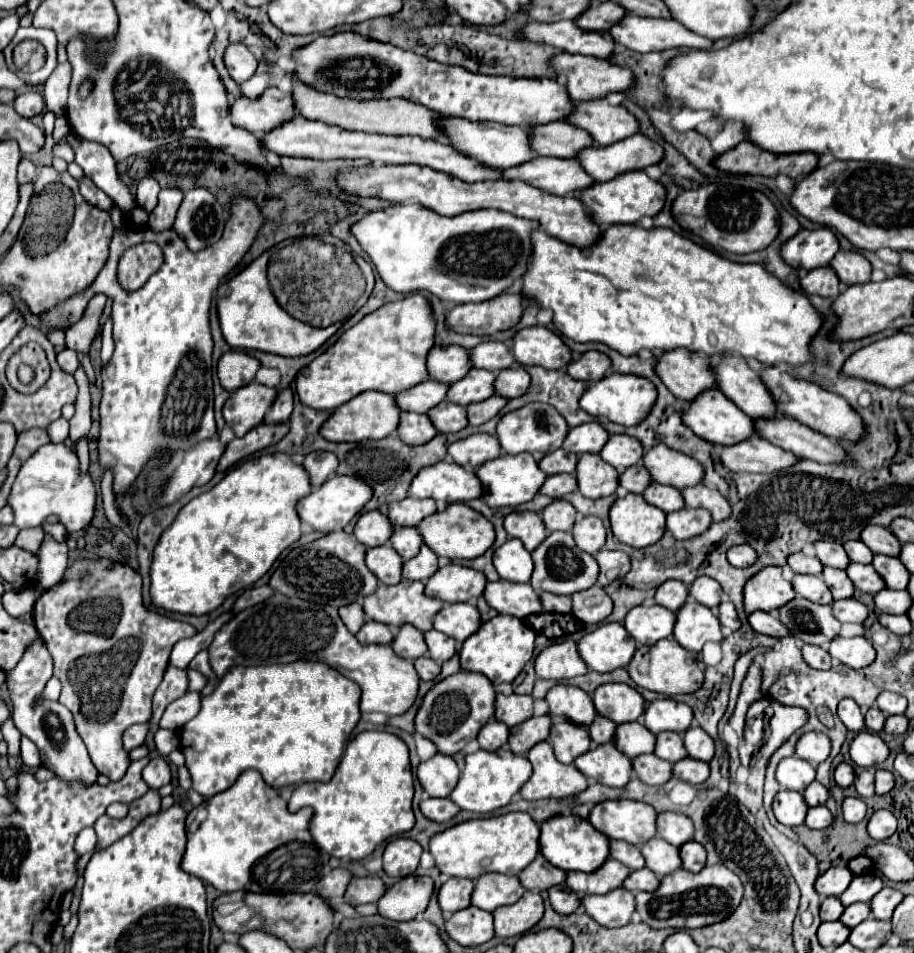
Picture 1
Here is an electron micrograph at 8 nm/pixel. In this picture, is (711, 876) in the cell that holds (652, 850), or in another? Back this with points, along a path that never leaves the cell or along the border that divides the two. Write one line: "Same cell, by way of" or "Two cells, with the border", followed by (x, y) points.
Two cells, with the border (661, 880), (664, 877), (670, 875), (670, 873), (676, 872), (678, 869), (683, 868)

